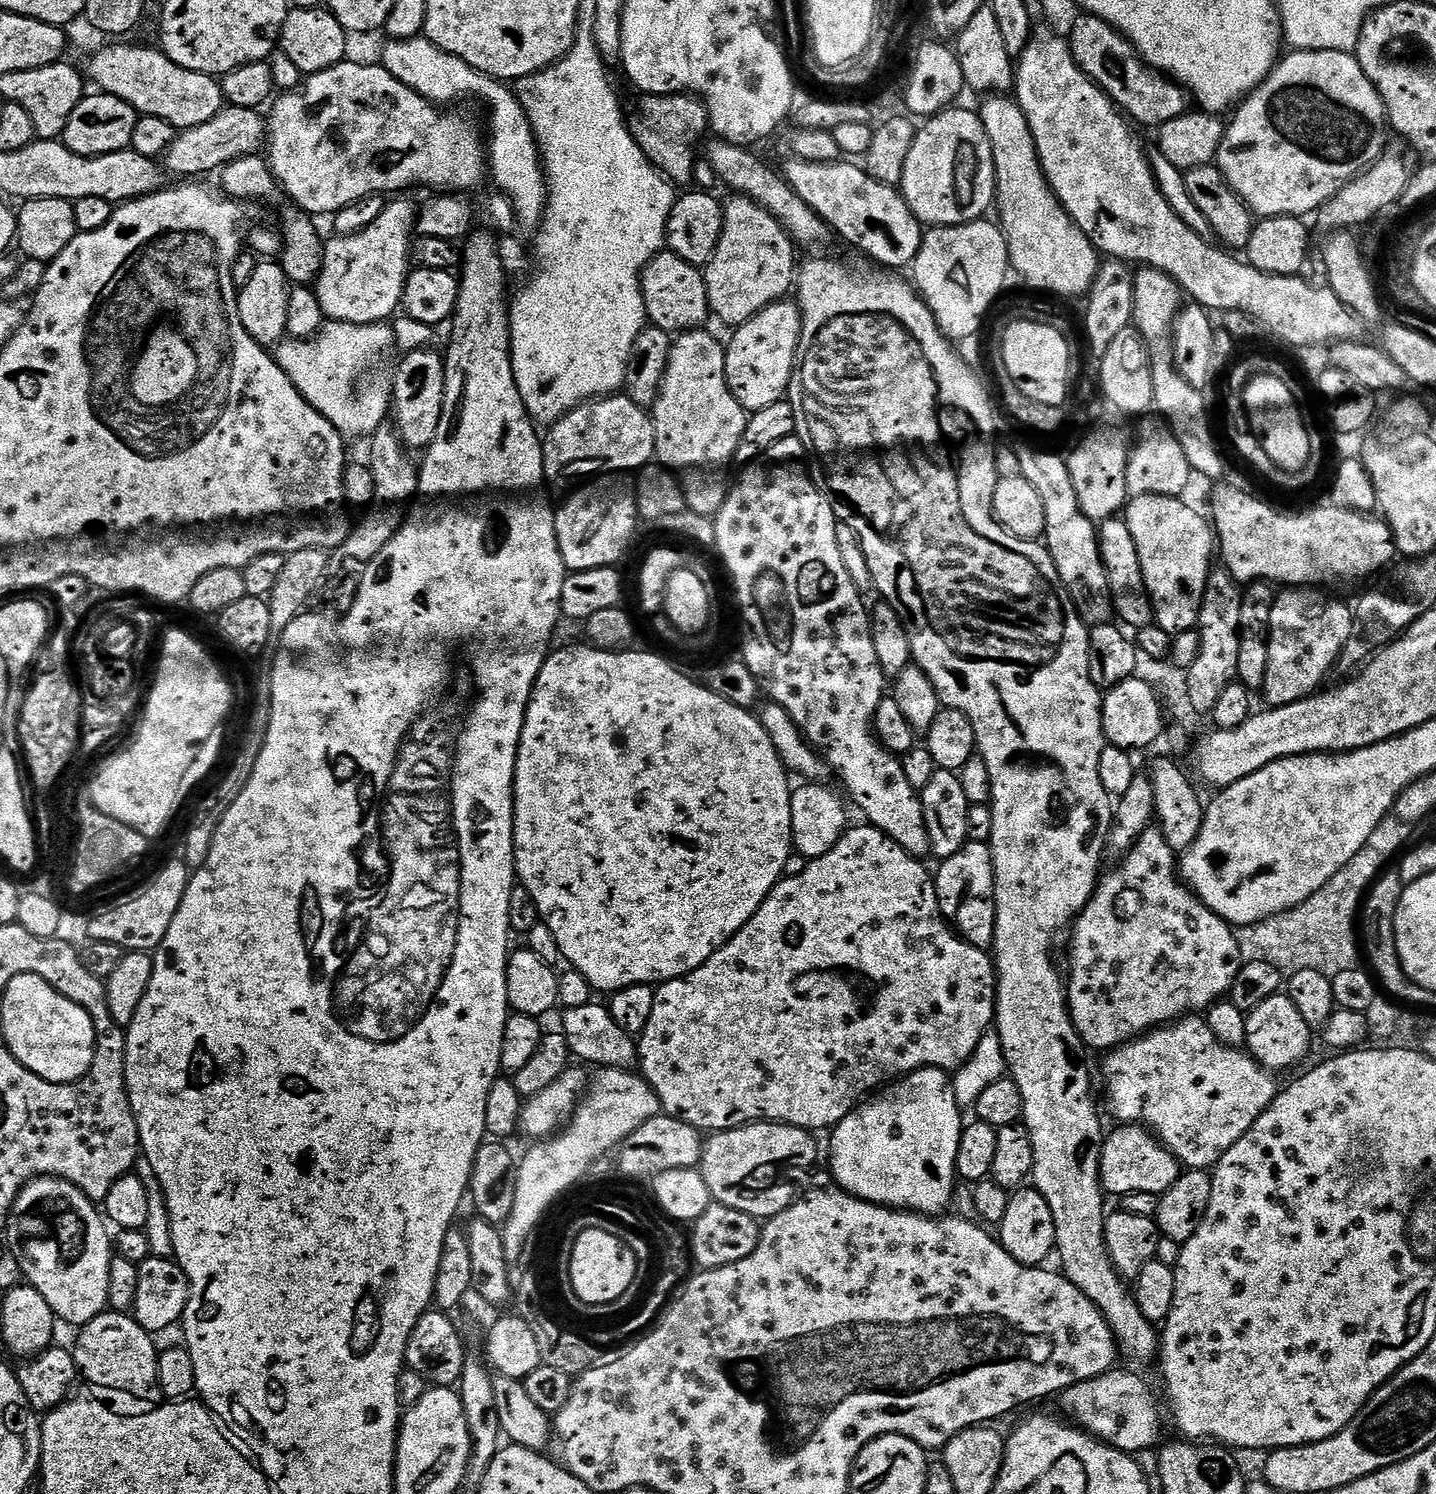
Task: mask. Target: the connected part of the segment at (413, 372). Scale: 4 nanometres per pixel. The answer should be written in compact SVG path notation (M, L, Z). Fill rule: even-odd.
M420 348L412 352L396 368L396 377L391 377L392 407L391 415L396 416L395 431L409 449L427 449L434 442L434 434L438 434L438 422L442 418L444 405L444 356L431 352L428 348Z

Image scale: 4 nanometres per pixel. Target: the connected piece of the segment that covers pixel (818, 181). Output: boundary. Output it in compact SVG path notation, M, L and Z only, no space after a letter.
M789 159L789 164L782 168L782 175L797 194L815 210L816 215L833 233L836 232L848 244L853 244L860 252L865 252L872 260L885 264L888 268L907 269L916 259L920 243L924 240L922 225L904 201L903 195L893 185L878 182L869 176L856 162L810 162L809 160Z

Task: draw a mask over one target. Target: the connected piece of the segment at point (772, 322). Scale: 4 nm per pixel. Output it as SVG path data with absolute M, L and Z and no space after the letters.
M777 302L754 314L754 318L733 331L736 333L724 349L726 382L734 398L749 414L774 406L774 402L789 395L791 384L793 387L800 352L800 309L795 303L788 303Z

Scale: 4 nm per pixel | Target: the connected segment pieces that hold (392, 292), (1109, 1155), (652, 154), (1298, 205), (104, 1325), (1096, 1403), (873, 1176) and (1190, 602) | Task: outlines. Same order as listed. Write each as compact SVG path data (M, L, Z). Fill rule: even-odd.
M396 200L385 203L384 209L369 228L352 236L337 235L324 245L324 266L314 282L314 291L325 317L329 321L341 324L379 324L387 321L401 307L404 287L410 271L410 253L414 243L417 205L408 200Z
M1116 1126L1107 1133L1100 1155L1100 1187L1109 1197L1123 1198L1131 1192L1159 1197L1180 1176L1182 1165L1159 1140L1142 1126Z
M648 96L645 101L644 113L641 114L640 121L634 124L634 135L640 149L673 185L691 185L693 168L698 159L698 153L692 147L695 146L700 131L709 123L708 112L700 112L696 104L688 104L688 98L676 100L673 96Z
M1299 50L1291 53L1293 56L1285 55L1283 59L1273 68L1272 73L1252 89L1250 95L1235 109L1236 117L1224 129L1224 137L1218 146L1218 154L1214 161L1217 168L1228 180L1228 185L1236 191L1237 196L1252 209L1257 217L1267 218L1270 216L1295 216L1297 218L1307 217L1307 212L1314 213L1328 203L1341 188L1347 186L1360 173L1366 172L1384 152L1390 137L1390 119L1388 109L1384 100L1377 90L1366 78L1362 66L1356 61L1351 52L1301 52Z
M106 1310L83 1325L76 1334L76 1347L71 1349L76 1371L96 1388L125 1392L156 1406L164 1400L158 1382L158 1347L153 1337L131 1315Z
M1113 1370L1093 1380L1082 1380L1063 1393L1062 1400L1076 1419L1073 1421L1119 1452L1141 1454L1161 1443L1160 1412L1156 1409L1152 1388L1136 1372Z
M917 1068L889 1083L863 1106L857 1106L849 1116L842 1118L842 1122L830 1132L832 1176L836 1179L833 1181L851 1196L869 1200L871 1204L921 1214L943 1213L947 1209L944 1207L952 1200L952 1191L958 1185L956 1159L962 1131L962 1109L956 1100L956 1091L952 1089L952 1081L953 1077L945 1069Z
M1133 496L1129 499L1126 507L1122 512L1122 519L1126 522L1126 526L1130 526L1130 534L1134 538L1134 546L1138 546L1138 562L1142 562L1142 578L1146 582L1146 590L1152 599L1152 610L1154 613L1154 624L1162 630L1169 633L1174 638L1179 632L1193 631L1200 623L1200 607L1204 601L1206 594L1206 586L1208 585L1208 574L1213 571L1212 556L1214 560L1214 528L1207 519L1204 520L1191 508L1188 504L1183 504L1183 499L1175 496Z

